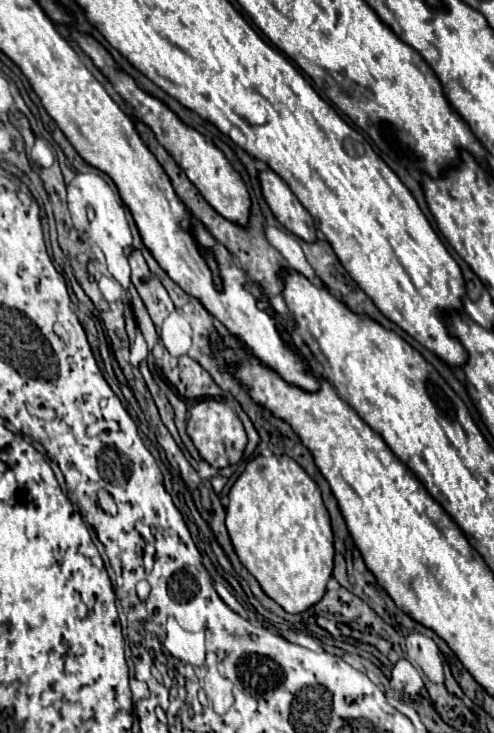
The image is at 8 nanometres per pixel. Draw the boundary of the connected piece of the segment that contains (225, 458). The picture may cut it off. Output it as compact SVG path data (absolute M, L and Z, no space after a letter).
M205 398L198 401L196 405L192 405L190 417L186 423L186 431L192 437L192 443L198 449L200 457L216 469L234 465L242 459L242 453L246 447L246 431L242 427L242 421L238 419L238 415L228 407L225 401Z

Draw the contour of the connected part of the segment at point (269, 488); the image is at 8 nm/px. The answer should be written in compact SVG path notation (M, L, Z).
M258 455L258 457L254 457L254 459L246 465L244 473L236 479L236 483L232 485L232 489L230 489L230 493L228 493L228 499L230 499L230 503L228 503L228 507L226 507L226 529L228 529L230 541L232 541L232 545L234 545L236 555L240 557L240 563L250 571L250 575L254 575L254 579L260 583L262 591L264 591L268 597L272 597L286 613L302 613L302 611L306 611L308 607L316 605L316 601L320 601L320 597L322 597L324 591L326 591L328 579L332 577L332 563L334 563L334 543L332 543L334 537L332 537L332 527L330 527L330 515L328 515L328 511L326 511L326 507L324 507L324 503L322 503L322 495L320 495L318 485L316 485L316 483L306 475L306 471L304 471L294 459L290 459L288 455L270 455L270 457Z

